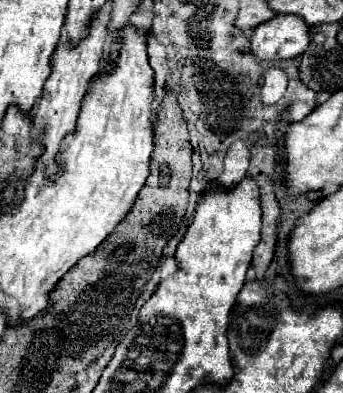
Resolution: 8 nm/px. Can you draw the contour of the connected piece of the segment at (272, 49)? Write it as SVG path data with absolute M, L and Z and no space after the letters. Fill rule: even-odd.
M275 16L257 26L251 36L251 50L261 60L301 56L309 48L309 26L301 16Z

